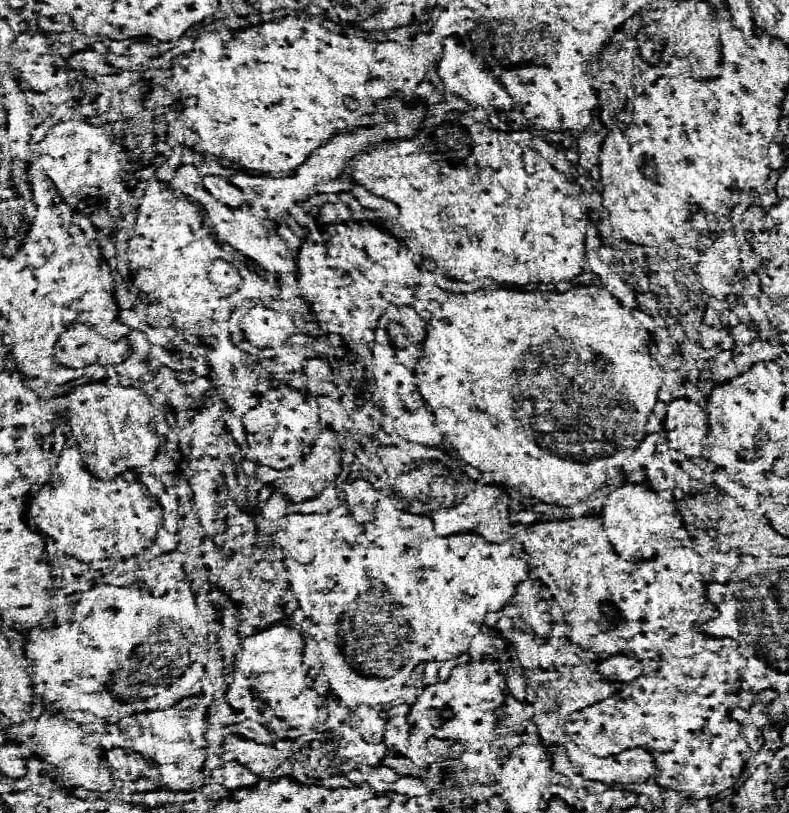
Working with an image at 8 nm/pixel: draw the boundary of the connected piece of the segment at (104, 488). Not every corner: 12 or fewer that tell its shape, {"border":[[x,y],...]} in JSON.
{"border":[[66,445],[28,513],[80,561],[136,559],[164,511]]}

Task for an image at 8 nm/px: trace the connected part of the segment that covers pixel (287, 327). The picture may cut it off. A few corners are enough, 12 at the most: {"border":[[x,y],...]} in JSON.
{"border":[[254,305],[244,327],[254,347],[274,347],[292,331],[288,311]]}

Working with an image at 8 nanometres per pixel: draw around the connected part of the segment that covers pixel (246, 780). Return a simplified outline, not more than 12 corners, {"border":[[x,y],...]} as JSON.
{"border":[[226,761],[218,779],[230,791],[260,781],[238,761]]}

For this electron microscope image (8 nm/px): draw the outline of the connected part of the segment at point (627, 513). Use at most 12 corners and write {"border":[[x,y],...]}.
{"border":[[644,483],[602,497],[612,549],[650,557],[670,535],[674,509]]}

